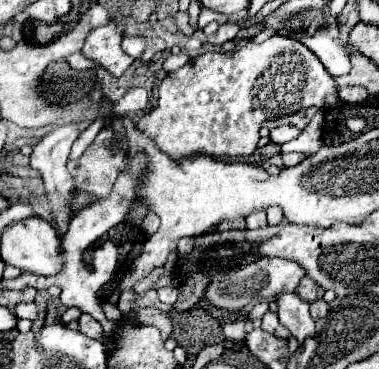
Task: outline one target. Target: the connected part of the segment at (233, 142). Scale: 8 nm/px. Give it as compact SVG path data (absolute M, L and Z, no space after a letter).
M271 36L261 44L247 42L237 52L207 52L191 58L183 68L169 72L167 78L159 86L159 102L157 106L145 114L137 128L153 138L157 146L167 152L173 160L181 160L185 156L249 156L257 150L259 128L265 120L293 114L297 110L317 106L327 108L339 102L337 88L333 76L319 64L319 58L307 50L303 44L285 38Z

